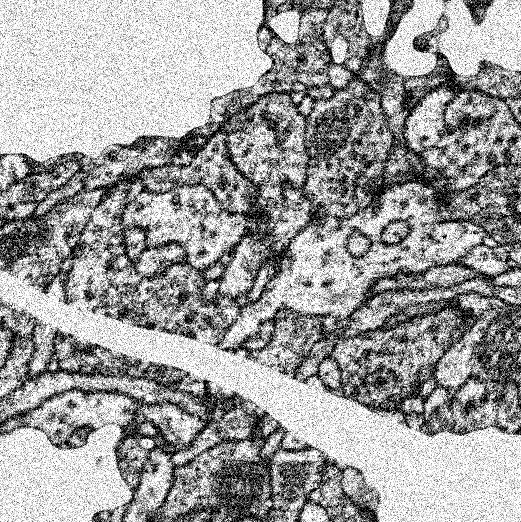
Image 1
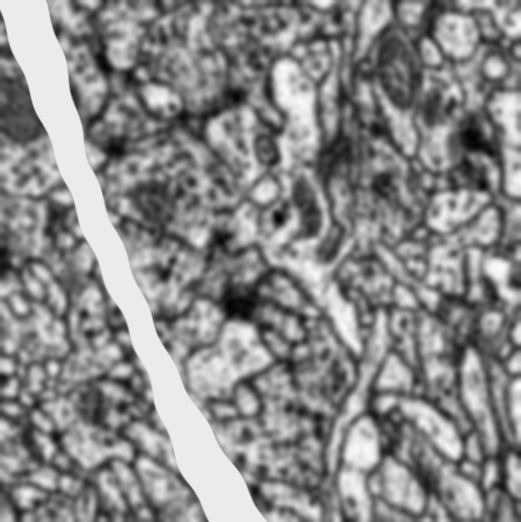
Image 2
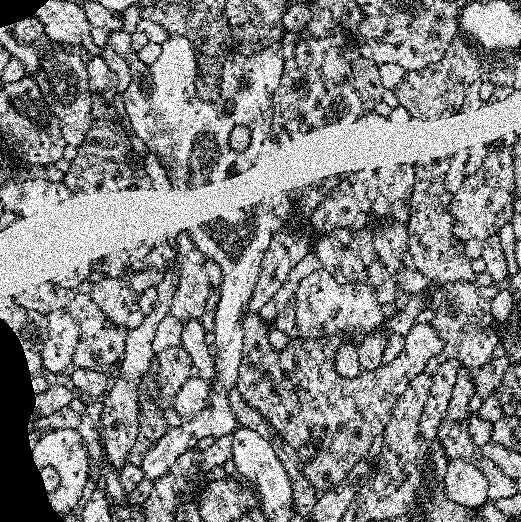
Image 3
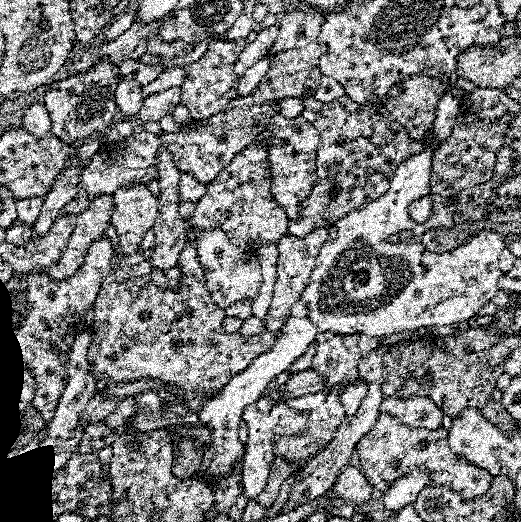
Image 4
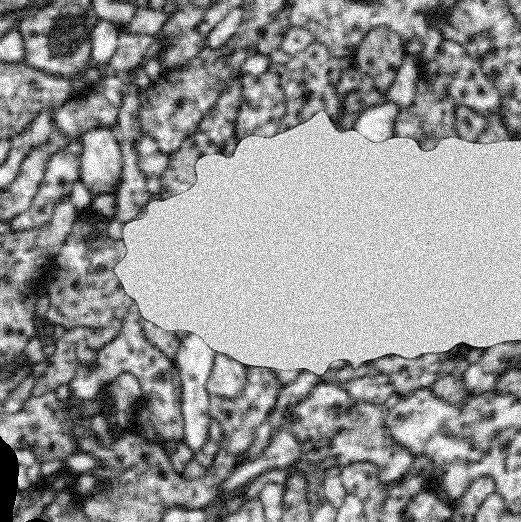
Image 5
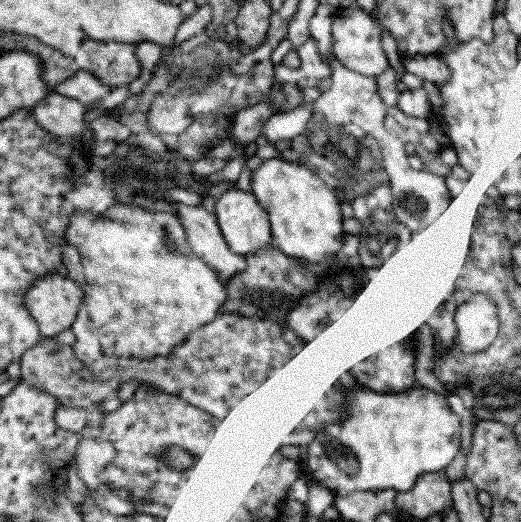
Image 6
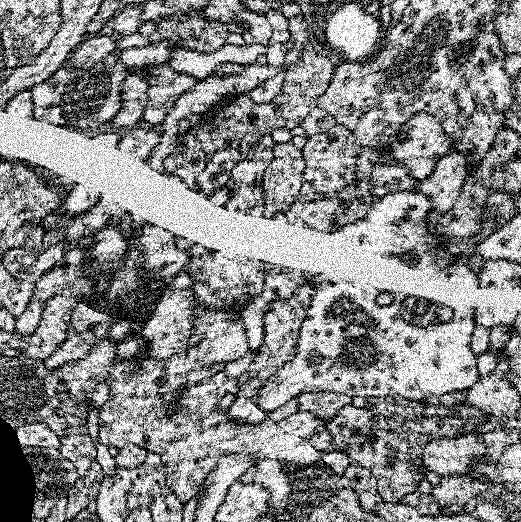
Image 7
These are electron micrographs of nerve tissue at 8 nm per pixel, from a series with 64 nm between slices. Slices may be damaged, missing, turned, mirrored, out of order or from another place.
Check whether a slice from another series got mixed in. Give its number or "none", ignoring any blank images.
6

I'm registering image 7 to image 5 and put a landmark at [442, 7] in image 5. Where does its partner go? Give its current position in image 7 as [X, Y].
[493, 88]

